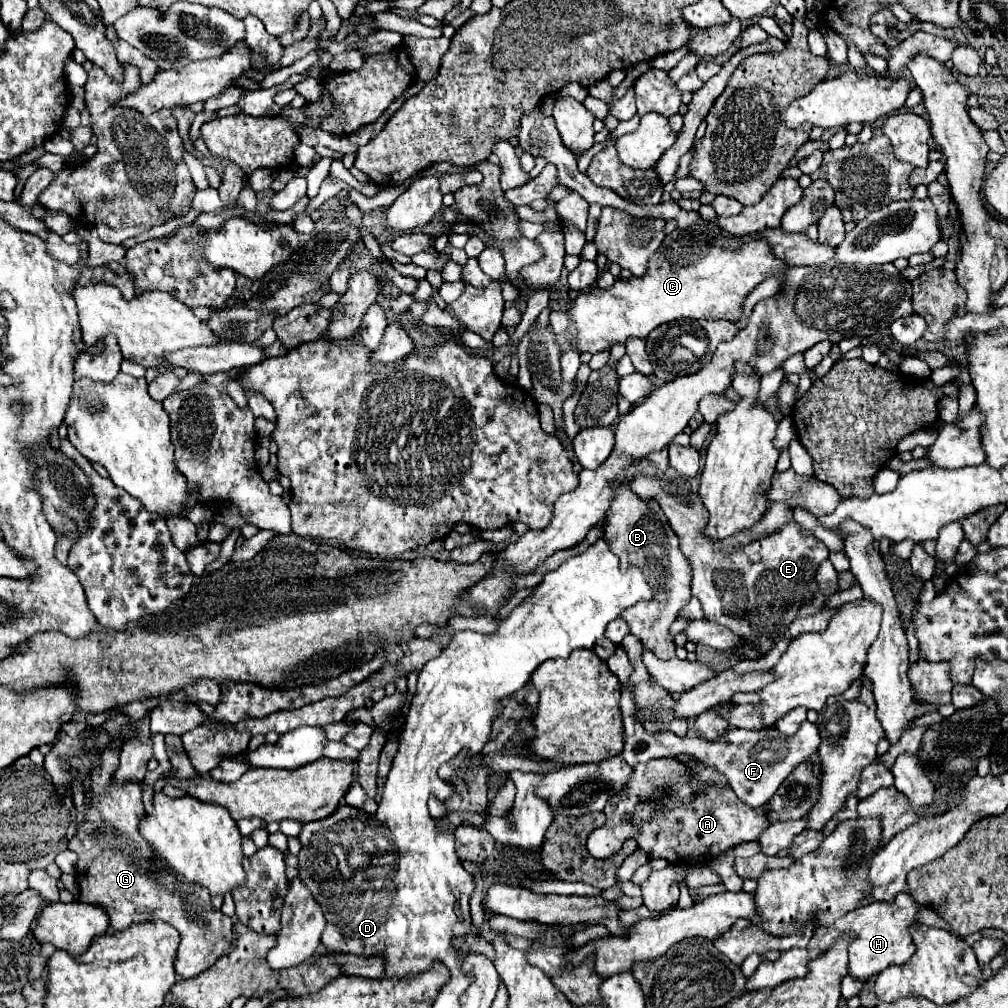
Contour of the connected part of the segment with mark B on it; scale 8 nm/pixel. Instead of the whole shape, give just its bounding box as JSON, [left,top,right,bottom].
[604,449,692,659]

